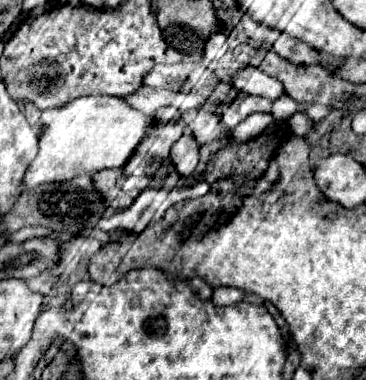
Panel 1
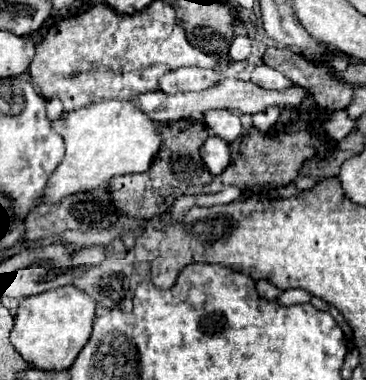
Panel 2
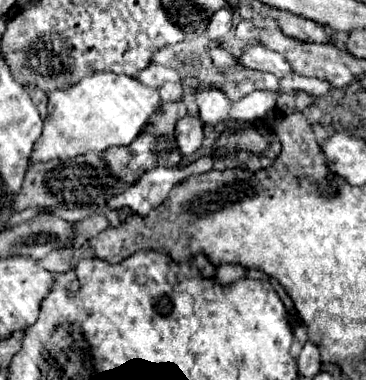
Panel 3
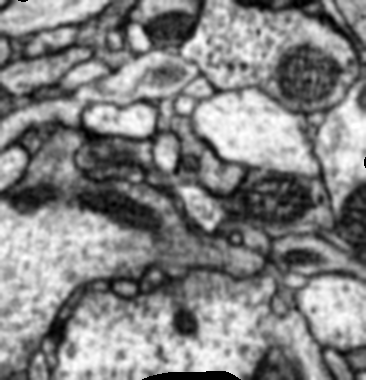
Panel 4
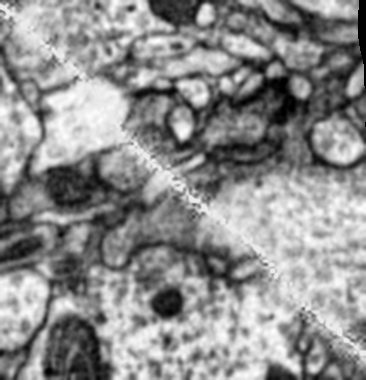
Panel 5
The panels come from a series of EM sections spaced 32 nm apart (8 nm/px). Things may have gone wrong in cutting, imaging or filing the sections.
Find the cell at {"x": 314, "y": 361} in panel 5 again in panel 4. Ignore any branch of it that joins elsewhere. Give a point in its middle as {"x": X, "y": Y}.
{"x": 38, "y": 373}

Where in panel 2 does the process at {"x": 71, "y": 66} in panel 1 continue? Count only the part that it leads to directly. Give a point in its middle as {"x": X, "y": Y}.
{"x": 102, "y": 55}

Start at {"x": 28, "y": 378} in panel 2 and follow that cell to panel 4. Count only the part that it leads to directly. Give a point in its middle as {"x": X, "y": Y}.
{"x": 343, "y": 374}

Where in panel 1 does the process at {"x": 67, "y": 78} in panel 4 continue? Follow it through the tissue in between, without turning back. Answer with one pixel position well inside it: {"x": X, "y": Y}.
{"x": 248, "y": 80}

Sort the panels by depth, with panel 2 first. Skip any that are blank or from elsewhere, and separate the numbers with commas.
2, 5, 1, 3, 4

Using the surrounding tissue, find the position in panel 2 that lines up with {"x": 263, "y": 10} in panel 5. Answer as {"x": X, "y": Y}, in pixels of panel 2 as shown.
{"x": 298, "y": 46}

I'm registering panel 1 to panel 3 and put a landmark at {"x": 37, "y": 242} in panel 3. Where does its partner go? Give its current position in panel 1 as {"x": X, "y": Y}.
{"x": 32, "y": 263}

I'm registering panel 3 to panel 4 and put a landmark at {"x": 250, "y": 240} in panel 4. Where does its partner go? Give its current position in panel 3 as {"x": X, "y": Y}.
{"x": 102, "y": 223}

